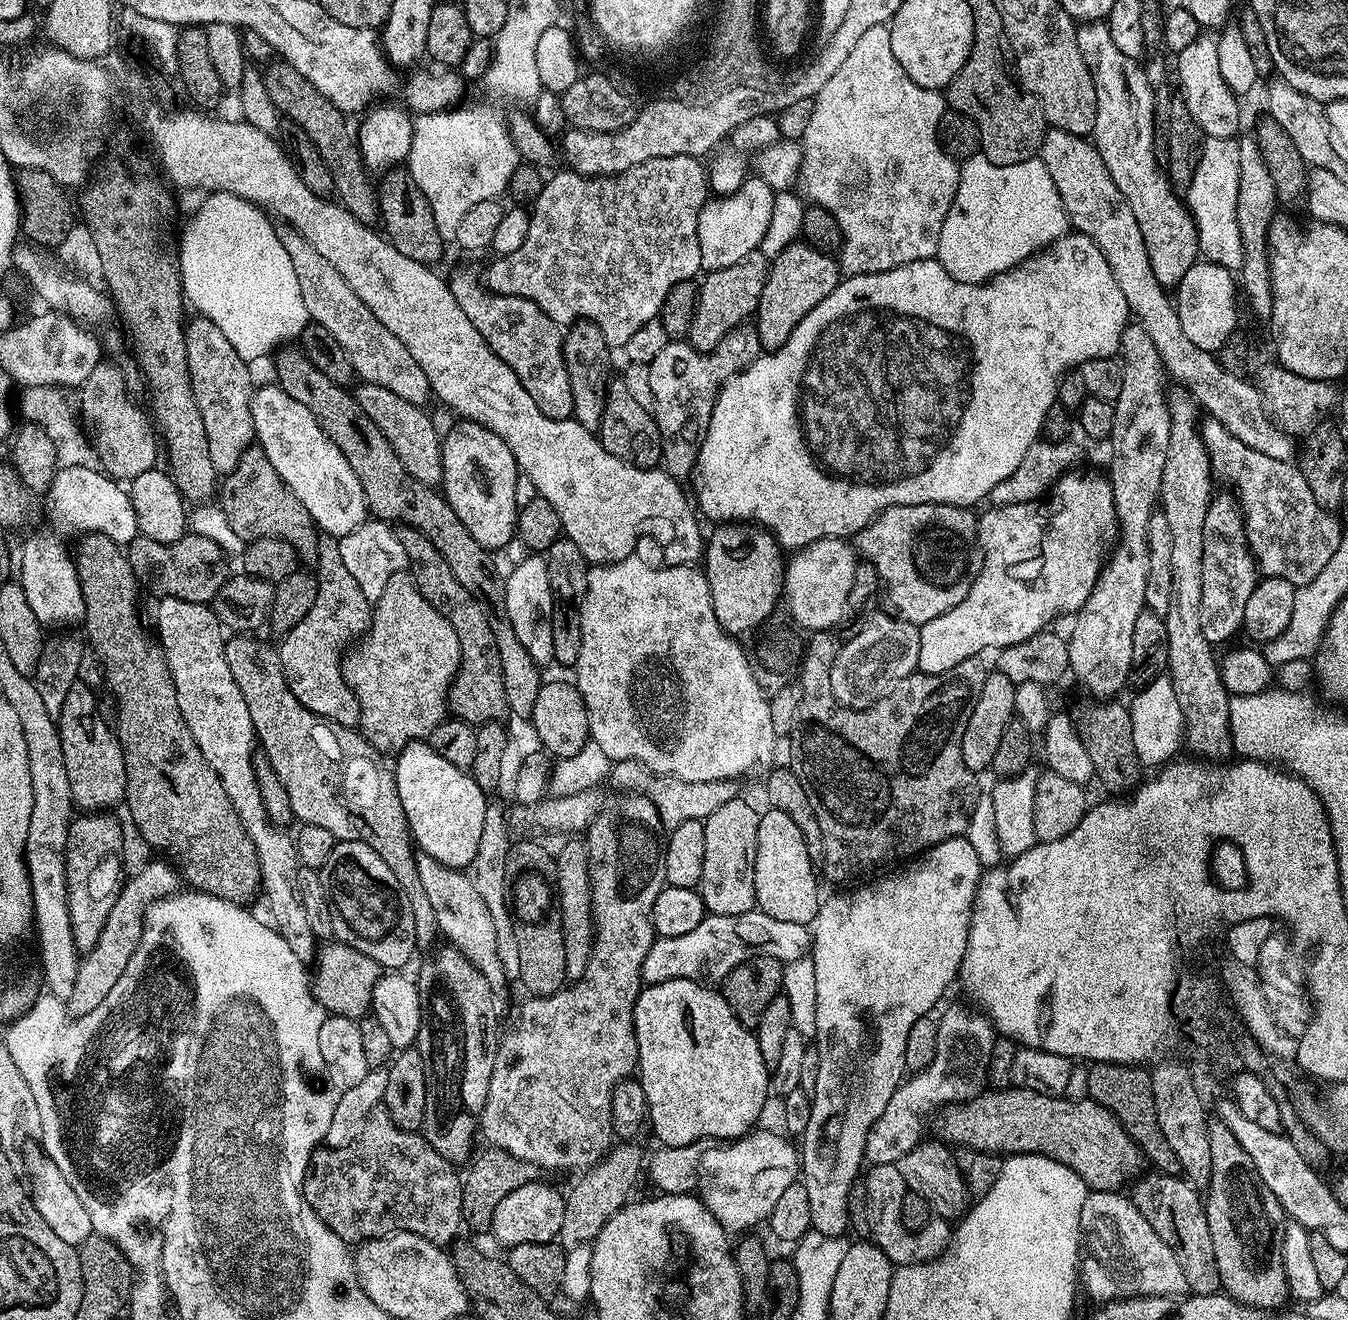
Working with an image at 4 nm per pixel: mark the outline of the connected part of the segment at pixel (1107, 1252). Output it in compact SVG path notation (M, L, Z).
M1089 1191L1086 1202L1082 1202L1080 1215L1080 1238L1082 1255L1078 1260L1078 1268L1082 1273L1082 1284L1097 1296L1097 1301L1127 1300L1130 1296L1174 1296L1181 1297L1188 1292L1186 1277L1182 1274L1182 1266L1178 1266L1178 1258L1174 1258L1174 1250L1158 1238L1154 1226L1146 1222L1144 1215L1134 1206L1134 1202L1123 1191L1093 1192Z

